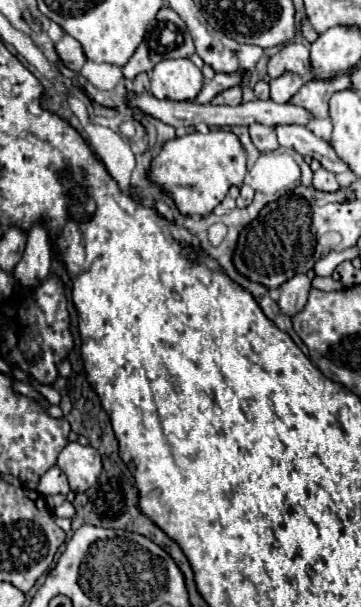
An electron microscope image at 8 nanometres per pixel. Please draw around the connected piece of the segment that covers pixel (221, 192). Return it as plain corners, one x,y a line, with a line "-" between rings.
212,129
202,135
198,131
180,139
168,141
152,161
152,181
168,191
180,213
184,215
208,215
226,197
232,185
240,187
246,175
246,151
240,139
232,131

